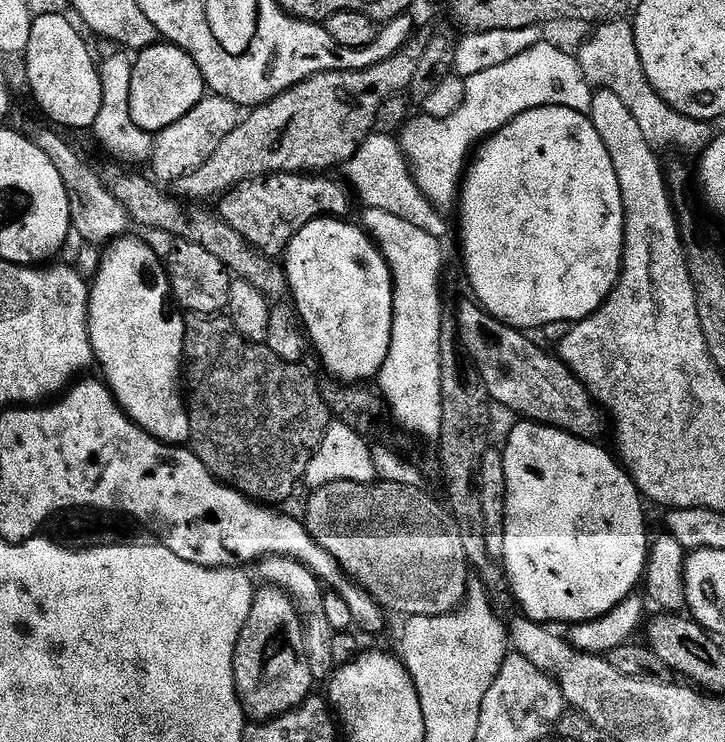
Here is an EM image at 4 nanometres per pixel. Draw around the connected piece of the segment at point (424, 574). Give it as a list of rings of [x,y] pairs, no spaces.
[[[379,478],[371,483],[354,482],[354,481],[334,481],[328,485],[313,487],[308,493],[308,501],[304,504],[304,516],[302,515],[302,523],[308,529],[314,539],[318,542],[318,546],[322,546],[322,550],[326,550],[330,554],[334,554],[334,558],[342,566],[344,573],[351,580],[355,580],[361,588],[364,588],[372,595],[380,607],[389,613],[401,612],[401,617],[410,616],[441,616],[447,612],[454,612],[461,604],[464,603],[468,591],[468,582],[470,579],[470,565],[466,554],[462,550],[462,534],[458,534],[458,526],[452,513],[448,511],[443,503],[440,504],[428,492],[423,492],[423,487],[414,484],[399,484],[398,482],[386,482]]]

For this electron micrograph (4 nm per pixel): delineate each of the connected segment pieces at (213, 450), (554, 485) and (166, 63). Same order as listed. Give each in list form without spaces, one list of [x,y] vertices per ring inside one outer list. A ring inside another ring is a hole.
[[[193,312],[184,316],[184,363],[182,365],[182,384],[186,389],[186,407],[190,418],[190,448],[196,453],[196,457],[210,470],[210,474],[215,476],[221,484],[236,489],[248,499],[257,501],[265,506],[277,506],[296,488],[296,483],[304,480],[304,471],[307,468],[308,460],[319,446],[320,440],[324,436],[330,423],[330,413],[328,404],[324,401],[324,393],[321,385],[315,384],[308,377],[308,372],[303,368],[303,363],[292,363],[284,361],[274,351],[268,348],[265,343],[256,343],[247,340],[234,327],[227,315],[217,314],[207,316]]]
[[[516,423],[520,424],[511,426],[502,448],[512,448],[508,440],[516,440],[516,436],[520,436],[520,440],[524,440],[524,448],[520,448],[520,452],[532,452],[532,460],[528,460],[528,456],[520,456],[520,460],[524,460],[524,468],[520,468],[520,476],[524,476],[524,500],[516,496],[516,504],[524,504],[520,512],[512,512],[512,480],[504,480],[506,510],[502,567],[511,595],[515,603],[516,600],[520,603],[519,611],[525,617],[545,626],[583,624],[585,620],[604,616],[636,590],[644,575],[650,543],[650,533],[644,529],[645,501],[628,469],[607,447],[572,436],[572,444],[576,444],[576,448],[568,452],[568,440],[571,438],[568,432],[548,428],[544,424]],[[580,448],[588,448],[588,452],[592,452],[592,456],[600,456],[600,460],[584,460],[584,452],[580,452]]]
[[[157,42],[141,49],[133,59],[130,82],[130,118],[139,129],[159,134],[166,126],[173,125],[204,99],[207,88],[204,83],[204,75],[201,74],[197,63],[190,58],[188,52],[176,44]]]

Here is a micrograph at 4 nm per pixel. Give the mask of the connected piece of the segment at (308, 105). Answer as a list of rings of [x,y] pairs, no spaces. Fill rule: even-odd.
[[[413,38],[399,48],[390,58],[378,62],[362,70],[349,72],[320,72],[317,76],[310,76],[307,80],[285,89],[279,96],[267,100],[265,104],[255,105],[252,112],[243,117],[222,142],[193,172],[175,181],[175,195],[188,202],[215,201],[228,189],[238,182],[247,180],[250,176],[266,176],[269,172],[299,172],[301,174],[316,174],[321,170],[332,170],[335,164],[345,165],[347,160],[360,149],[360,143],[367,136],[372,135],[376,127],[378,108],[391,96],[397,96],[405,90],[411,89],[414,70],[418,70],[418,58],[422,58],[425,41]]]

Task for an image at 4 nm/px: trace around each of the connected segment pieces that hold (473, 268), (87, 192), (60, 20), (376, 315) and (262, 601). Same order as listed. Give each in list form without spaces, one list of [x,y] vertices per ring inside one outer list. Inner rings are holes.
[[[546,106],[526,110],[518,114],[505,128],[489,136],[475,149],[470,163],[462,177],[462,187],[458,197],[458,217],[460,216],[460,248],[464,251],[464,268],[468,271],[471,295],[481,308],[495,320],[521,330],[541,330],[547,323],[575,322],[585,320],[604,304],[604,300],[616,288],[620,280],[620,263],[624,257],[624,211],[622,194],[618,190],[618,174],[614,174],[614,162],[606,154],[606,145],[598,138],[592,120],[587,114],[570,110],[566,106]]]
[[[28,120],[22,126],[22,132],[30,142],[38,146],[39,150],[46,153],[50,161],[54,162],[55,169],[62,176],[62,182],[68,191],[69,206],[72,208],[71,227],[75,235],[80,235],[80,240],[85,244],[97,246],[107,245],[109,242],[125,235],[129,231],[130,217],[128,212],[114,198],[114,194],[108,189],[105,177],[99,176],[62,137],[55,127],[47,123],[39,124],[36,120]],[[48,127],[48,128],[47,128]],[[56,132],[57,133],[56,133]]]
[[[56,12],[37,15],[33,19],[26,53],[28,84],[32,87],[33,98],[53,125],[61,129],[91,129],[98,118],[98,110],[102,110],[100,70],[97,61],[92,61],[87,42],[80,37],[81,29],[73,24]]]
[[[321,218],[318,220],[309,220],[298,234],[288,244],[287,252],[282,256],[282,267],[284,273],[288,276],[288,287],[290,289],[290,300],[296,303],[296,312],[300,315],[303,331],[307,339],[316,347],[316,352],[320,355],[320,360],[333,372],[335,379],[340,382],[368,382],[368,379],[379,377],[382,366],[386,362],[386,354],[390,354],[390,338],[392,337],[392,303],[394,294],[392,293],[392,272],[388,264],[384,261],[384,256],[376,247],[371,236],[364,231],[363,227],[347,224],[349,221],[344,218]]]
[[[260,586],[252,593],[250,614],[234,650],[234,682],[249,721],[263,722],[294,710],[313,693],[312,671],[306,658],[304,631],[298,610],[281,588]]]

